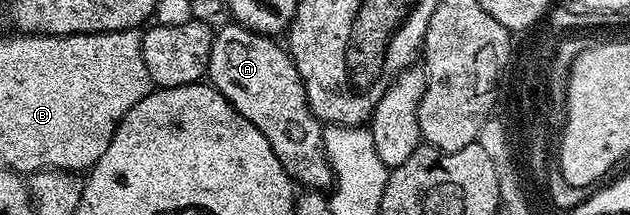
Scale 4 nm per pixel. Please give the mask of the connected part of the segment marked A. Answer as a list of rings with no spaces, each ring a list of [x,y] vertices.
[[[228,22],[228,27],[223,27],[214,32],[215,40],[213,49],[209,53],[207,75],[210,86],[231,102],[250,123],[257,125],[261,133],[273,145],[273,153],[279,155],[281,165],[289,172],[296,184],[307,189],[327,189],[333,180],[331,162],[327,159],[325,145],[323,144],[323,127],[315,114],[311,112],[311,103],[305,93],[303,79],[299,75],[297,65],[291,59],[290,50],[286,46],[278,47],[276,40],[269,35],[260,35],[257,31],[250,31],[247,27],[240,27],[238,23]]]

